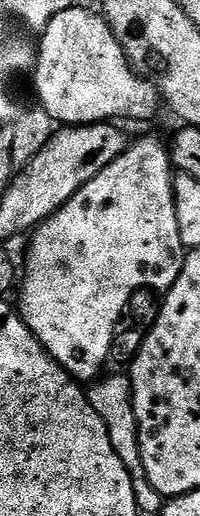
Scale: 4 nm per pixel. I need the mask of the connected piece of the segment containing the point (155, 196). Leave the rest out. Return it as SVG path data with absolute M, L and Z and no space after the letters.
M139 139L136 143L134 140L128 146L127 151L121 153L121 157L117 157L117 161L105 165L105 169L101 169L101 173L97 173L97 177L93 177L93 181L89 181L84 187L77 189L77 193L73 193L73 197L69 201L65 201L65 205L61 205L61 209L57 209L57 213L53 213L45 222L40 223L30 239L31 244L27 247L27 260L21 263L21 282L17 287L17 295L19 291L19 303L17 302L19 316L22 317L27 328L31 330L33 337L37 337L39 344L47 350L52 361L58 367L62 367L72 379L76 381L98 380L101 375L99 370L106 365L107 358L111 355L111 342L115 339L115 326L118 325L119 318L122 317L127 302L134 297L135 291L141 290L142 287L152 287L153 290L159 291L158 293L166 292L167 288L172 287L179 276L181 252L184 250L184 246L177 229L173 168L164 140L163 143L159 139Z

